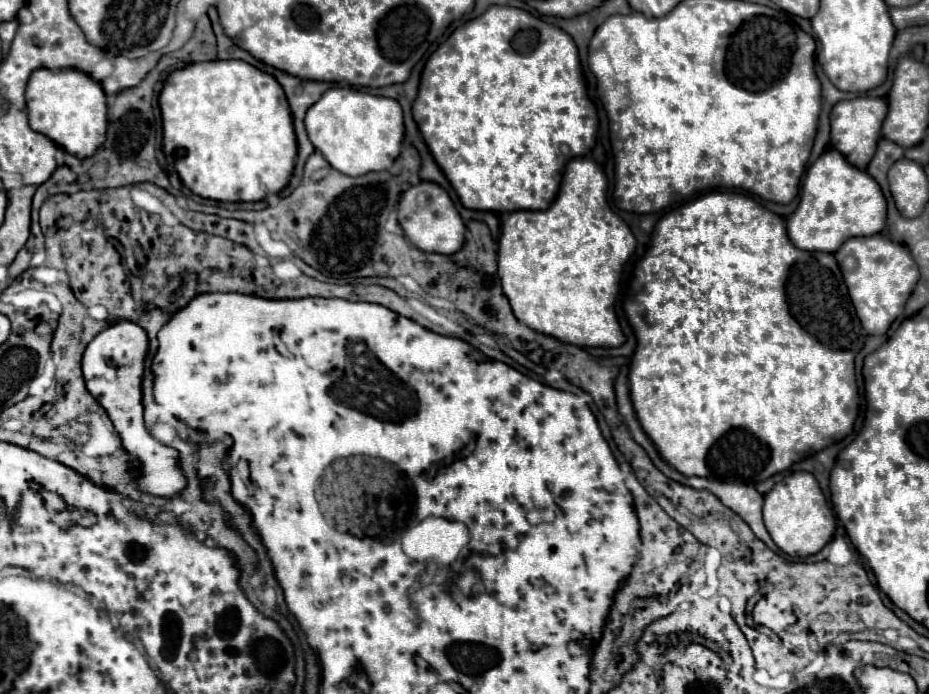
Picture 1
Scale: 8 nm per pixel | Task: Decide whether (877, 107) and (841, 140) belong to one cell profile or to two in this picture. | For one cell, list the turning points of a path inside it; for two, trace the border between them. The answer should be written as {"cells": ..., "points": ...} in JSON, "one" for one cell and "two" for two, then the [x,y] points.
{"cells":"one","points":[[868,104],[859,116],[846,137]]}

